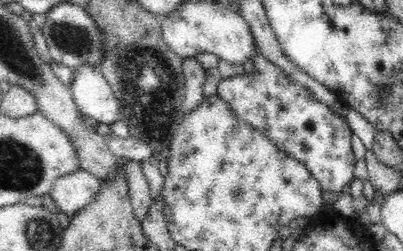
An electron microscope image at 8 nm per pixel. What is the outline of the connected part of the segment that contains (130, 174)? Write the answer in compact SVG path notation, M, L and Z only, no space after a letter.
M130 160L124 164L124 173L134 217L142 222L148 215L150 204L152 203L145 172L143 172L139 161Z

